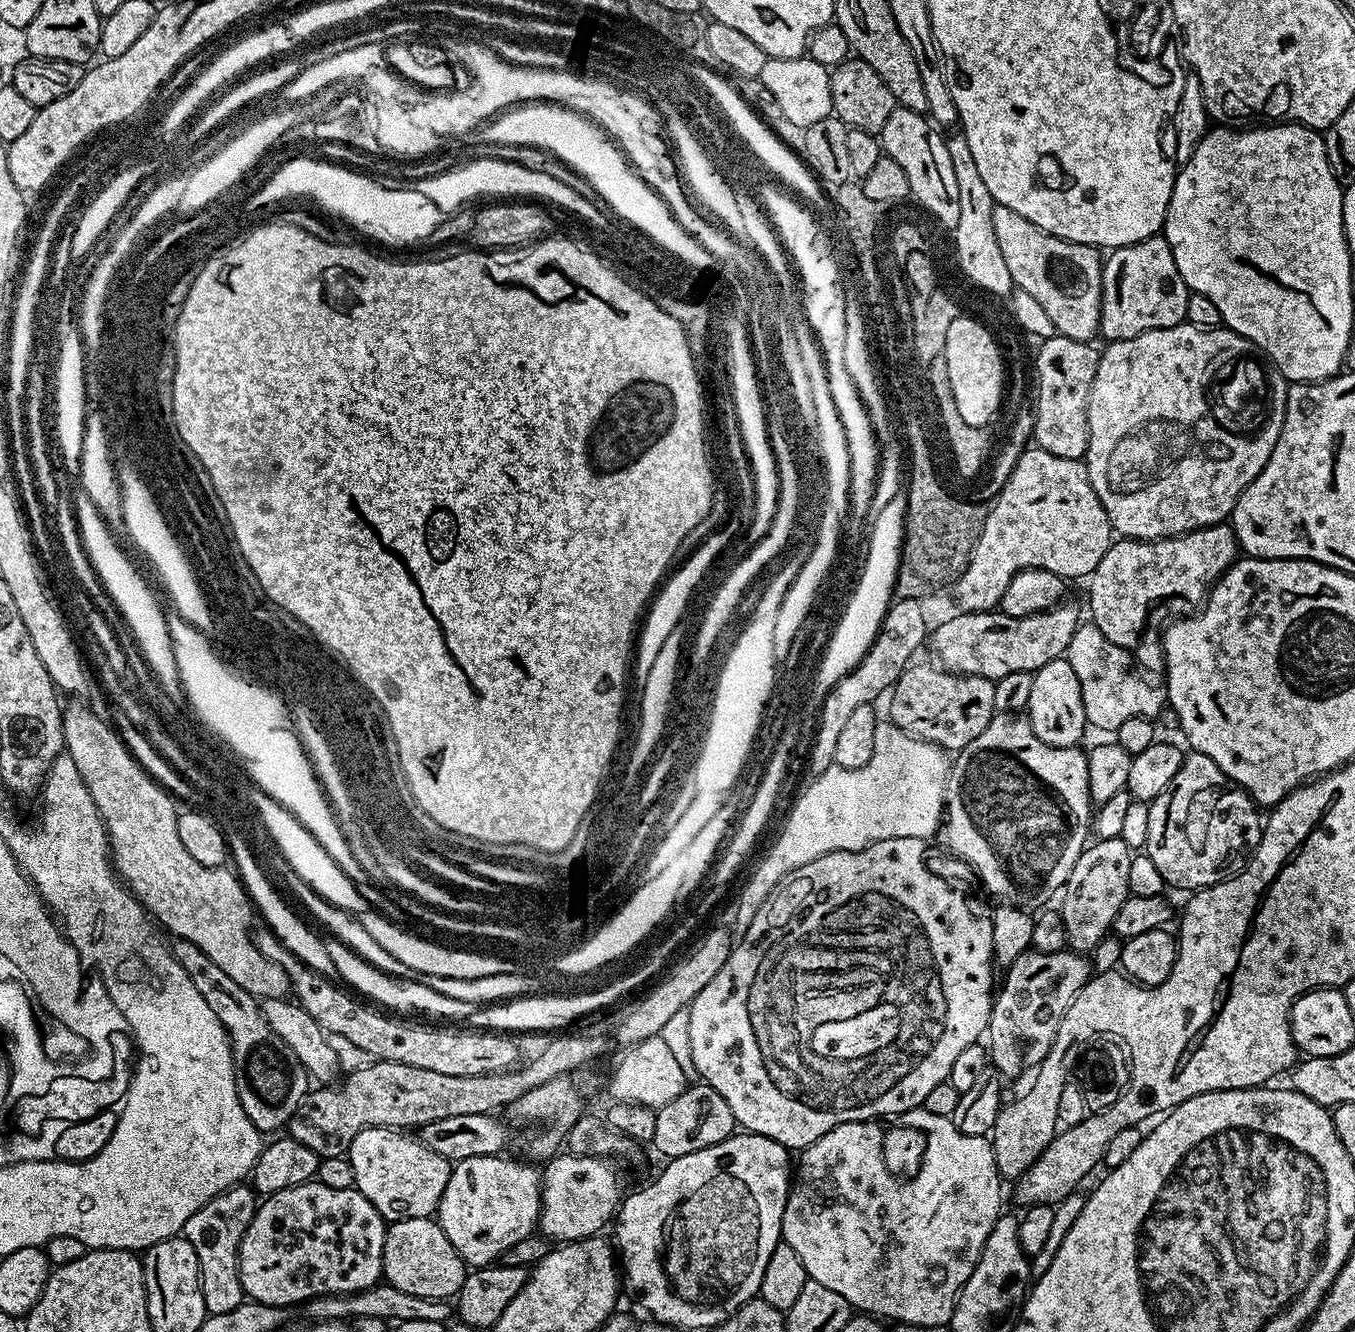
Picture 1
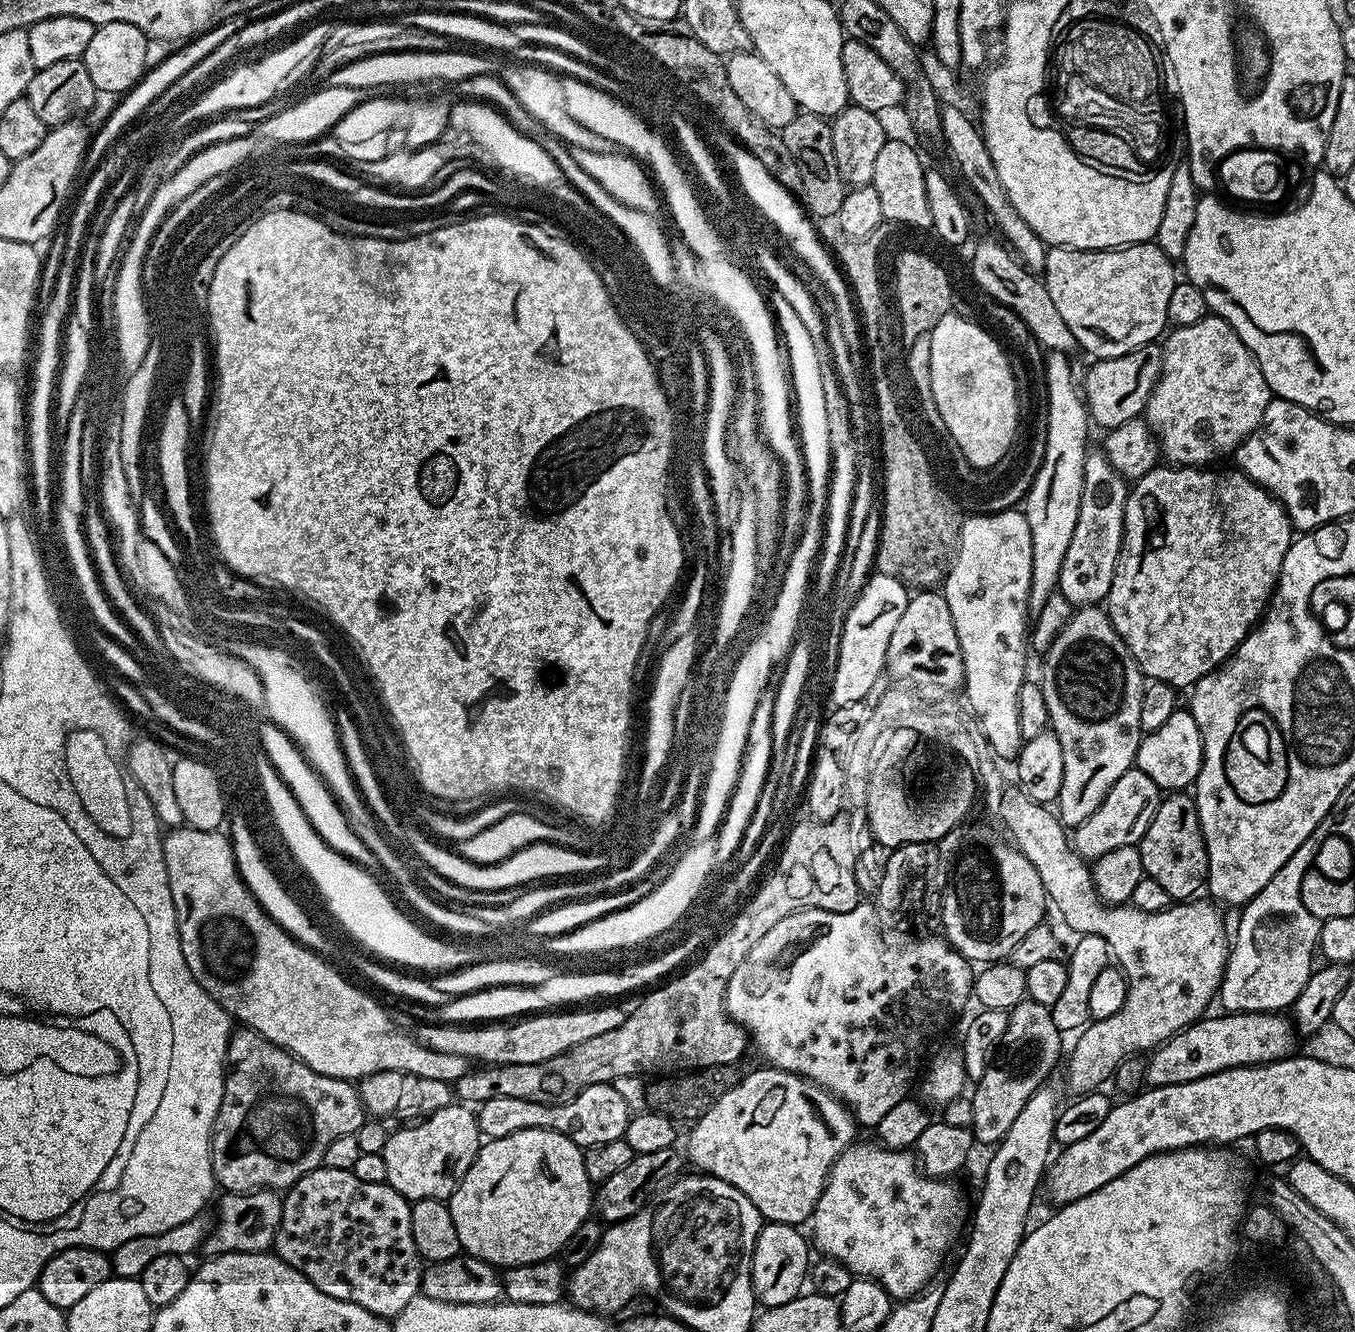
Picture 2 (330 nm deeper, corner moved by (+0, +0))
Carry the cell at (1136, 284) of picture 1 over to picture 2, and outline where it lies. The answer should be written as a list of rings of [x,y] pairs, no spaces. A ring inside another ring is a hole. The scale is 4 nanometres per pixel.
[[[1155,242],[1130,244],[1103,252],[1052,246],[1046,254],[1042,279],[1046,290],[1050,290],[1050,298],[1058,314],[1062,314],[1066,326],[1070,326],[1070,334],[1074,334],[1077,345],[1081,349],[1085,348],[1092,358],[1105,360],[1118,358],[1144,344],[1159,341],[1165,335],[1169,327],[1166,309],[1170,294],[1178,282],[1178,268]]]

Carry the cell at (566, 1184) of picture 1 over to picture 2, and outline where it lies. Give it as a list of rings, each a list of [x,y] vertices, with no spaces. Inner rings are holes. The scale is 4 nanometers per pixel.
[[[760,1066],[757,1072],[749,1071],[738,1086],[722,1094],[722,1098],[691,1125],[686,1156],[700,1167],[697,1169],[701,1173],[717,1176],[746,1194],[767,1223],[800,1226],[803,1220],[805,1223],[811,1217],[828,1180],[828,1171],[845,1148],[853,1143],[855,1136],[852,1135],[856,1131],[858,1128],[851,1111],[831,1092],[793,1072]]]

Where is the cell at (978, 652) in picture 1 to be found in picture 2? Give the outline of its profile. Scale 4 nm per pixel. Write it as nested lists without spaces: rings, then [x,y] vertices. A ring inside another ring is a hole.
[[[1089,451],[1084,463],[1082,506],[1078,510],[1078,526],[1066,549],[1066,562],[1059,595],[1066,597],[1076,608],[1091,608],[1105,603],[1114,582],[1114,570],[1124,541],[1124,511],[1130,491],[1129,481],[1108,460],[1103,451]]]

